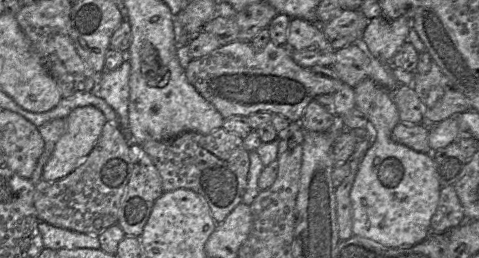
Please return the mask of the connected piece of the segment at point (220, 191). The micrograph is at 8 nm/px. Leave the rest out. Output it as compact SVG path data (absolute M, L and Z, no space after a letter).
M222 128L206 135L184 132L168 140L147 141L142 147L160 174L163 191L184 188L196 192L207 202L217 224L242 203L249 171L249 152L238 135Z

